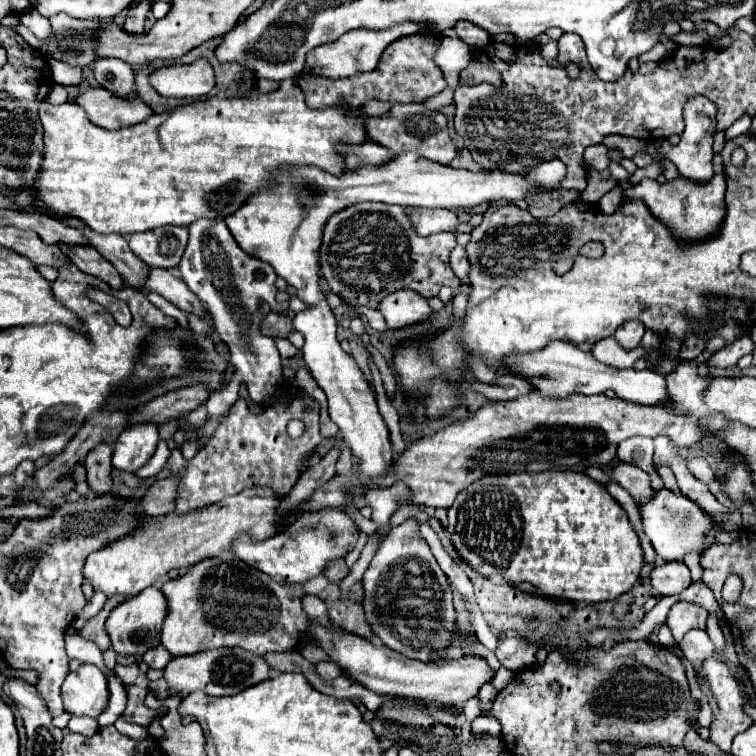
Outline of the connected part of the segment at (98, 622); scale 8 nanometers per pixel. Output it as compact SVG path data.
M108 599L106 605L104 605L104 609L80 629L80 637L86 639L86 641L96 643L102 653L104 653L106 649L110 649L110 639L108 639L108 635L106 635L106 631L104 631L104 619L108 617L108 611L110 611L112 607L116 607L116 603L122 603L122 601L124 601L124 599Z

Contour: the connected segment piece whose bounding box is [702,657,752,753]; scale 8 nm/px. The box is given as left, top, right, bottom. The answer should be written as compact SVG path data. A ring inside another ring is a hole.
M708 657L702 667L702 675L708 679L710 689L720 705L718 719L710 725L710 741L714 741L722 751L730 751L732 739L750 727L752 719L742 713L742 697L736 677L730 673L728 665L720 663L716 657Z

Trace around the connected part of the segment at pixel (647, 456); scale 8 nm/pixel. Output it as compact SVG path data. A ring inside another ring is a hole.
M632 437L632 439L626 439L618 445L616 459L634 463L640 469L644 469L652 479L652 489L660 489L662 481L656 477L652 453L654 453L654 439L652 437Z

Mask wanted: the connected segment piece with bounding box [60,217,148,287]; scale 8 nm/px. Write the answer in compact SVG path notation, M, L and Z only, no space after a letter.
M76 217L60 219L60 221L66 223L68 227L80 229L84 235L88 235L88 243L92 247L96 247L96 251L100 251L100 255L104 255L116 267L116 271L128 281L130 287L136 287L136 283L140 283L140 279L144 279L144 271L148 267L144 267L144 261L136 259L136 255L128 247L128 241L124 239L124 235L100 235L100 233L92 231L90 227L86 227Z

